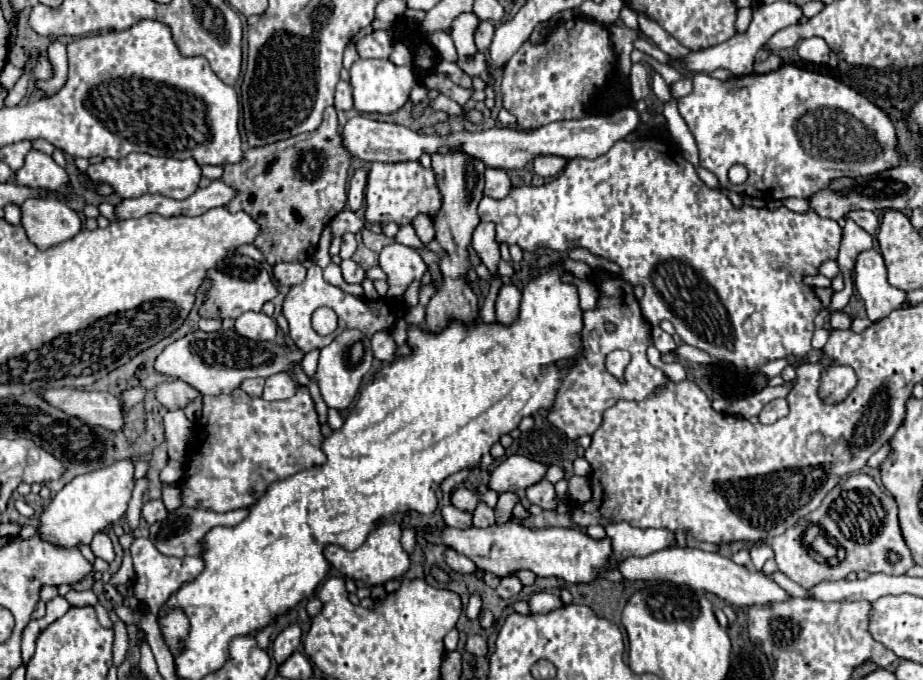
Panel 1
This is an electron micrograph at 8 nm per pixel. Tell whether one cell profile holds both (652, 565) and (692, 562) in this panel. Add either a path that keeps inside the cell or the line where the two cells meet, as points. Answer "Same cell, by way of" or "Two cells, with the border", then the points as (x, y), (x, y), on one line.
Same cell, by way of (660, 558)

